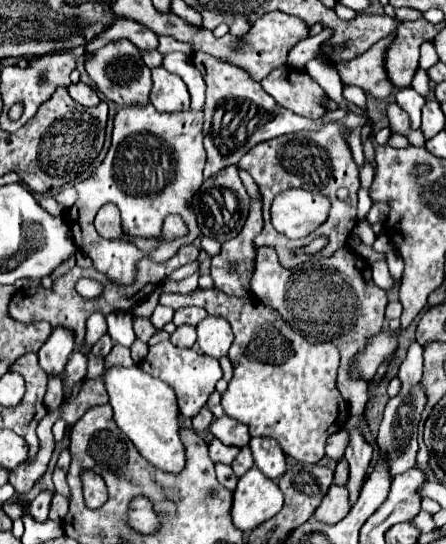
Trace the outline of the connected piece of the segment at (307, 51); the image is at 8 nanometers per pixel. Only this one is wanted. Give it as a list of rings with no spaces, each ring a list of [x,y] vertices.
[[[326,27],[319,34],[300,41],[293,47],[288,54],[288,64],[290,67],[298,67],[305,65],[311,59],[316,58],[320,54],[320,45],[332,36],[333,31]]]

